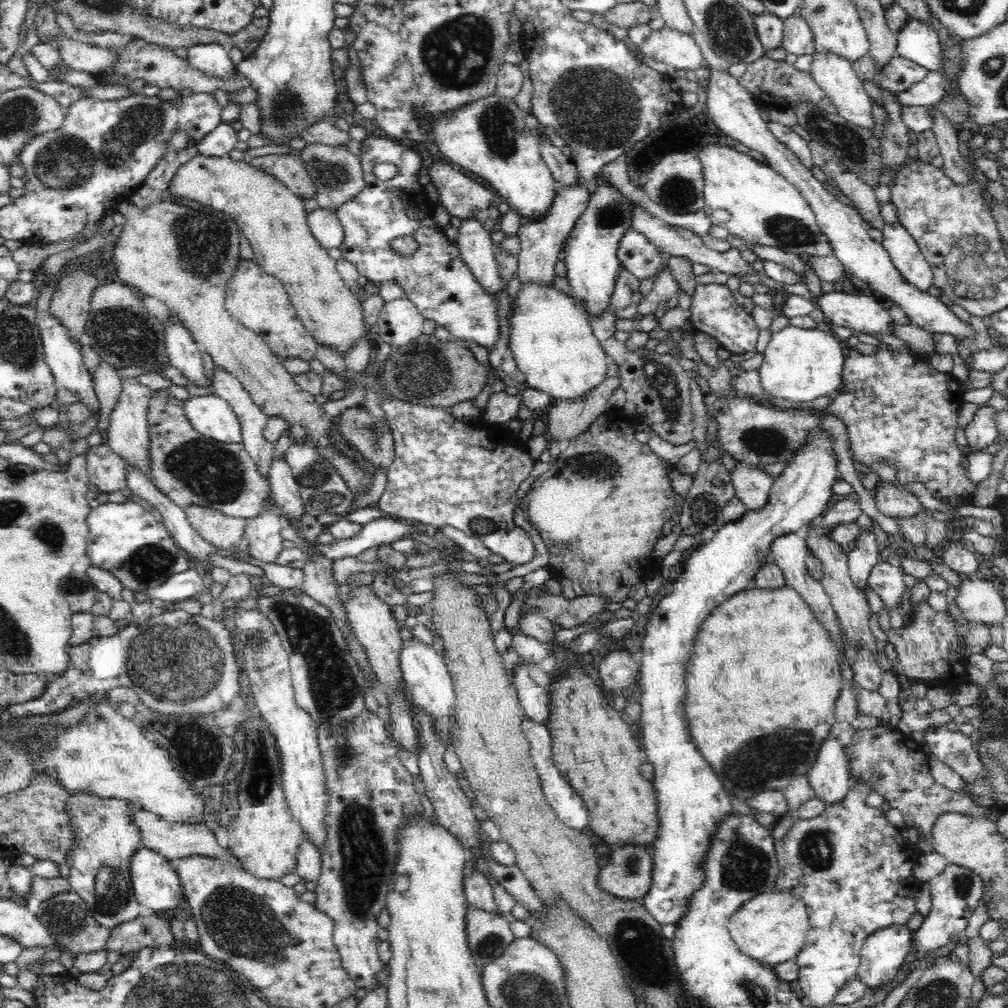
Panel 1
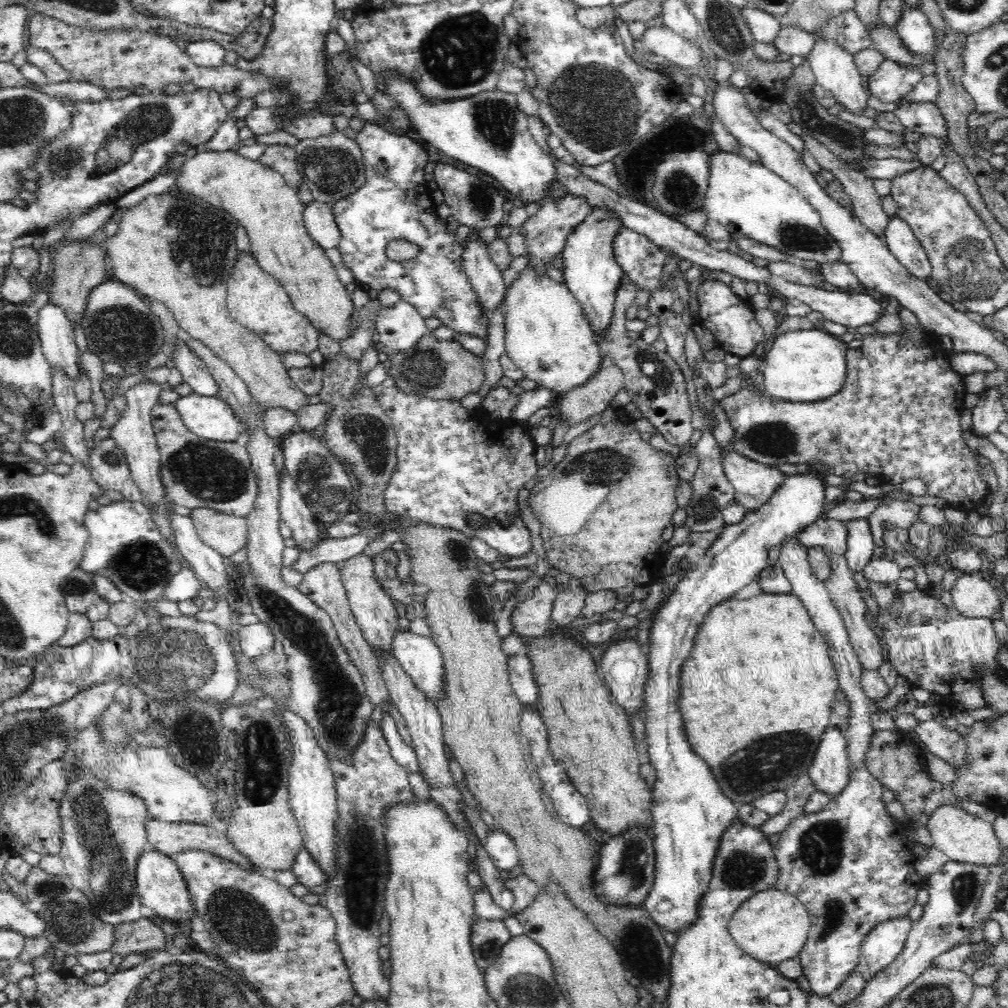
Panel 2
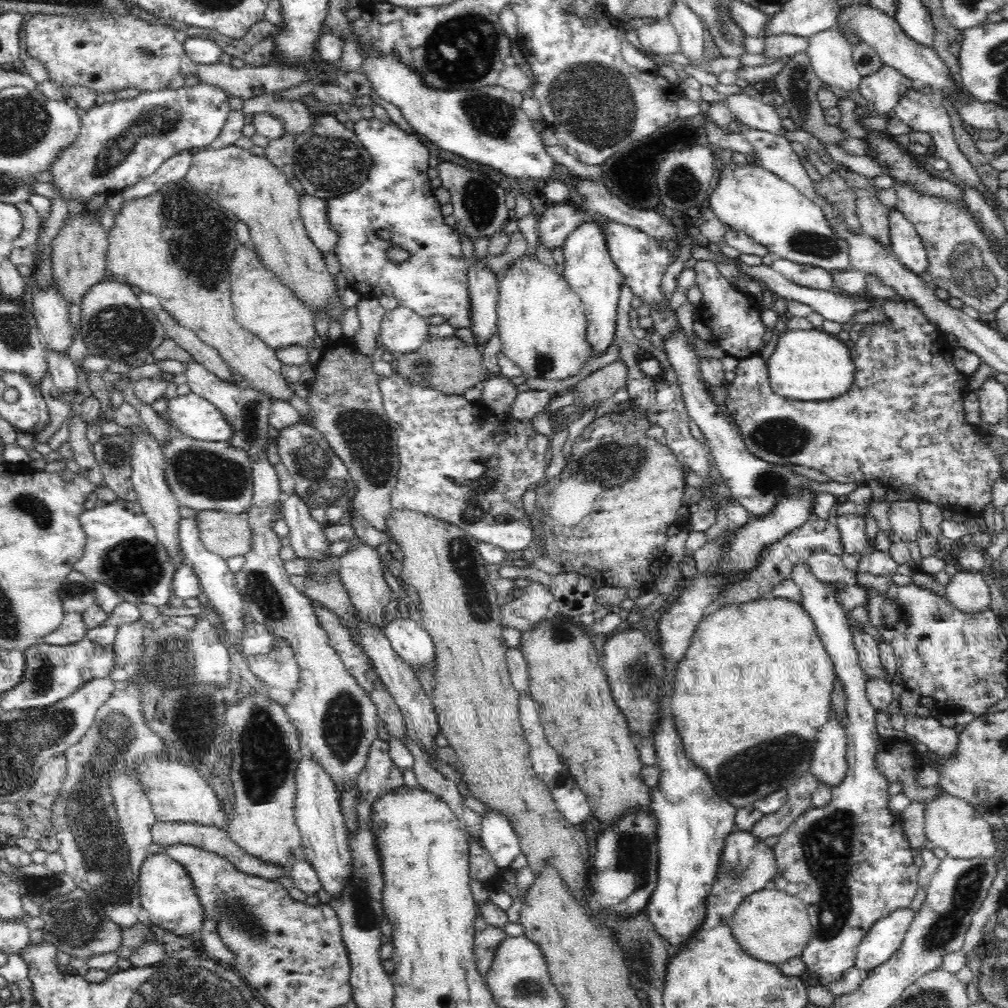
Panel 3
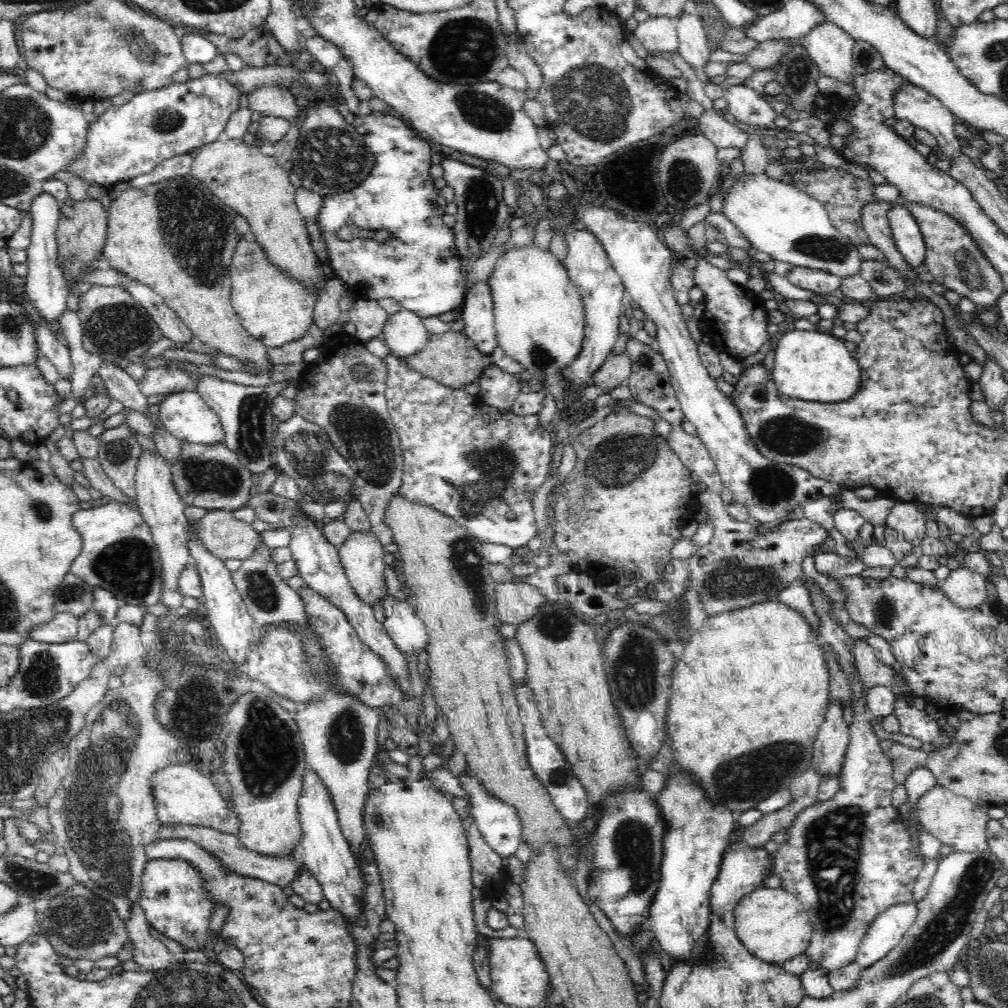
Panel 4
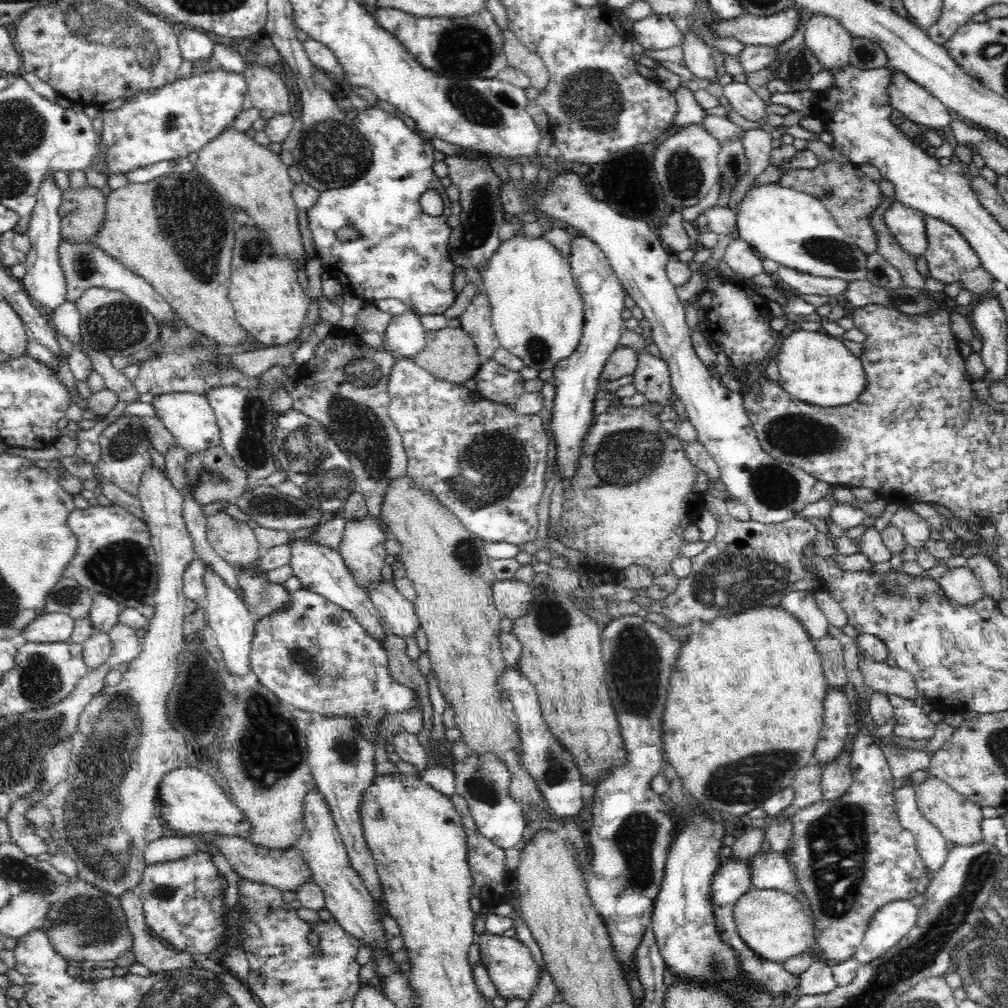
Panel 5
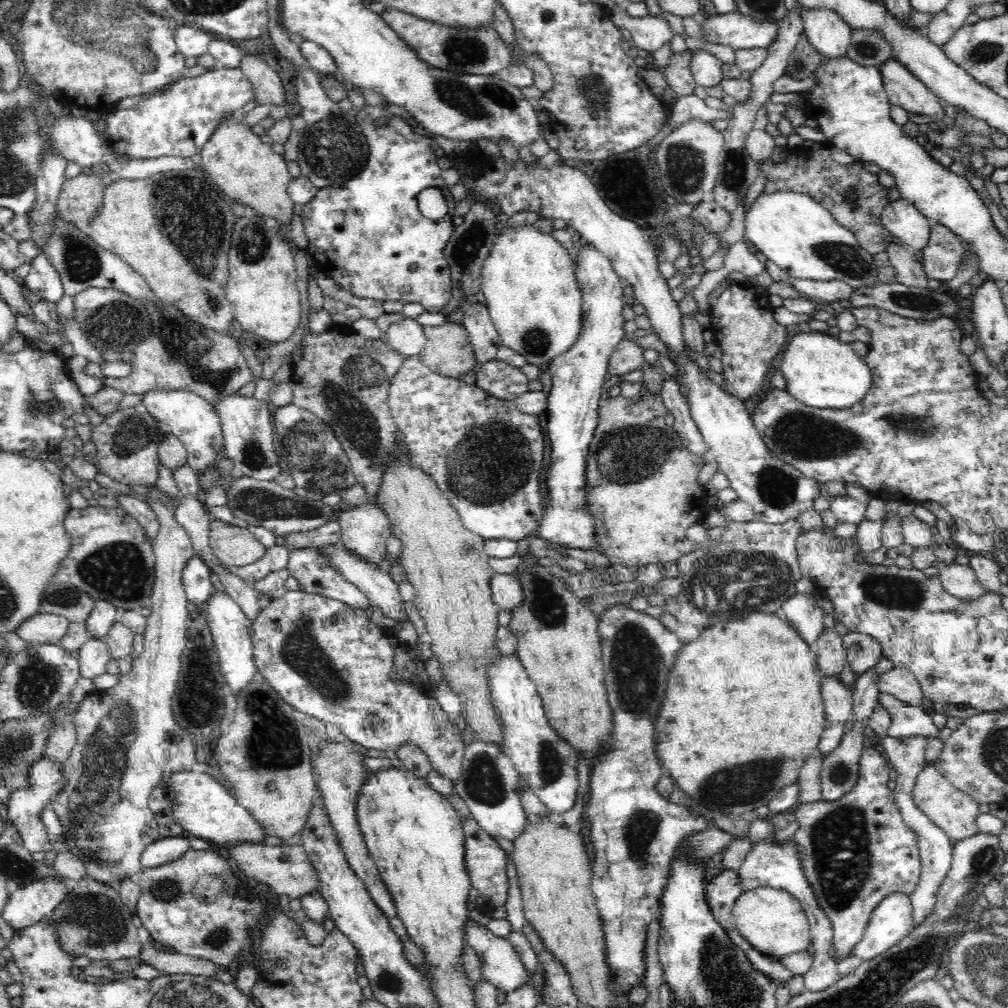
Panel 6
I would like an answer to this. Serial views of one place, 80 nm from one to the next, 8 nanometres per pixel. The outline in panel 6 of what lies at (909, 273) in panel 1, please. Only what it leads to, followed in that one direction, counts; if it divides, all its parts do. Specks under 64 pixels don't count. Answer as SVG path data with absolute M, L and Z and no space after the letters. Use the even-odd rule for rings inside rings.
M902 197L885 206L881 212L881 224L912 252L922 251L928 244L932 222Z

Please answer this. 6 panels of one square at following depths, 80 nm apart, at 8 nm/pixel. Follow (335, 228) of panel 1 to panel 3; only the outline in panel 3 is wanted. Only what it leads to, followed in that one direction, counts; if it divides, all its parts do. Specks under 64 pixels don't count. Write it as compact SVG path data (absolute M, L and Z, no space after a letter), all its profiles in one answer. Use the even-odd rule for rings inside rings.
M308 194L299 195L299 198L299 213L308 236L318 247L318 250L322 251L322 254L328 254L338 242L339 234L329 227L326 201Z

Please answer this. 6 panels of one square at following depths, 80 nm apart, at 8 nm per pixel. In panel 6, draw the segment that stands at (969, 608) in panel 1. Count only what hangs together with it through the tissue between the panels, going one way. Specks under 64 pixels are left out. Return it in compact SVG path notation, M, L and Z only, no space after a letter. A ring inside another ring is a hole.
M952 563L939 570L939 580L946 592L962 601L973 601L986 592L970 565Z

